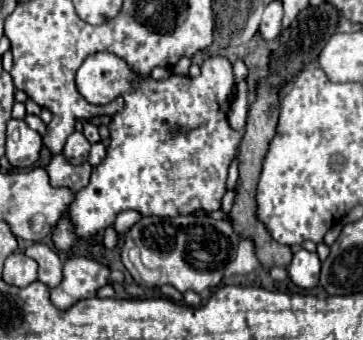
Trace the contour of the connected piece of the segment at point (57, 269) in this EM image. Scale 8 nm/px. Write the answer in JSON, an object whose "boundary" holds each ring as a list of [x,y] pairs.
{"boundary":[[[33,244],[25,250],[25,254],[39,264],[39,282],[53,288],[63,280],[63,274],[61,274],[63,262],[53,248],[49,248],[47,244]]]}

